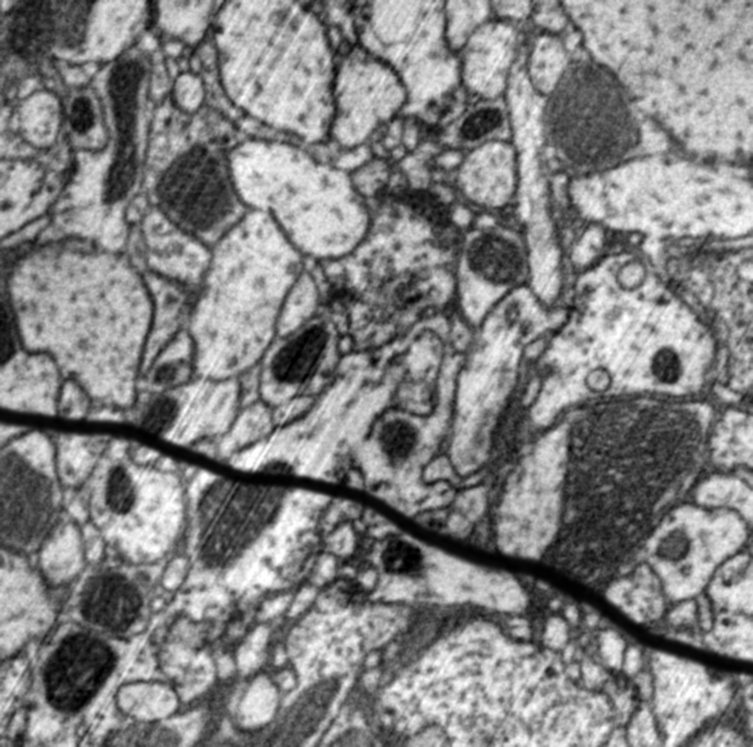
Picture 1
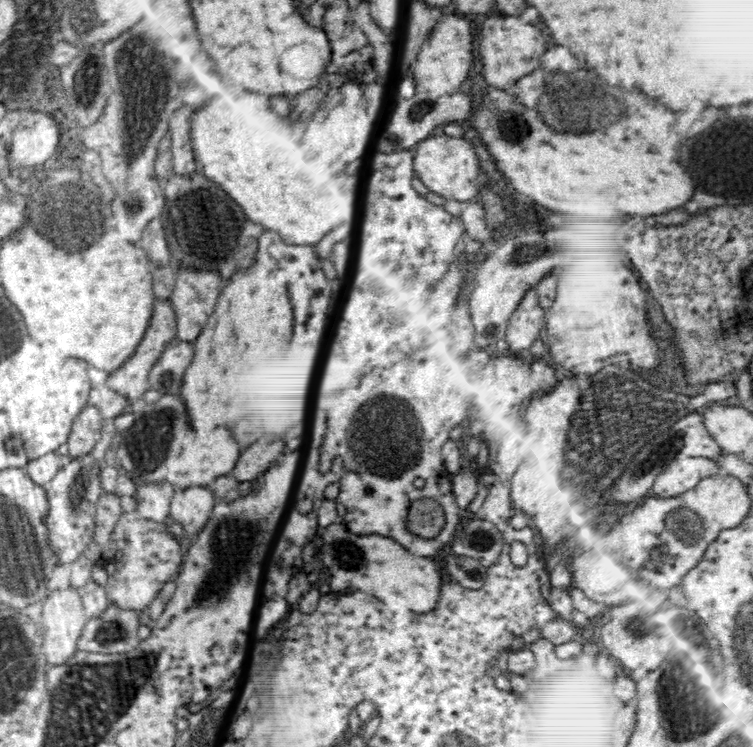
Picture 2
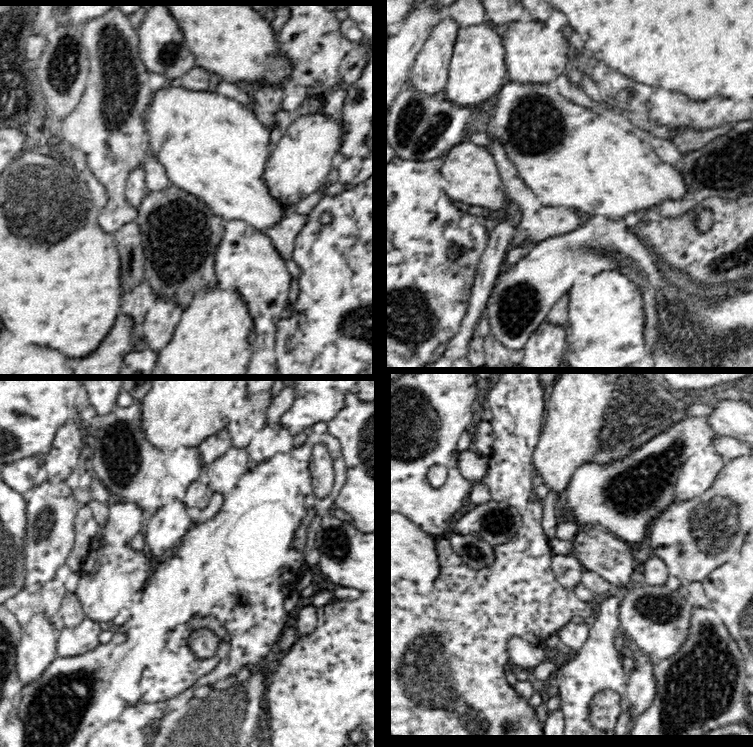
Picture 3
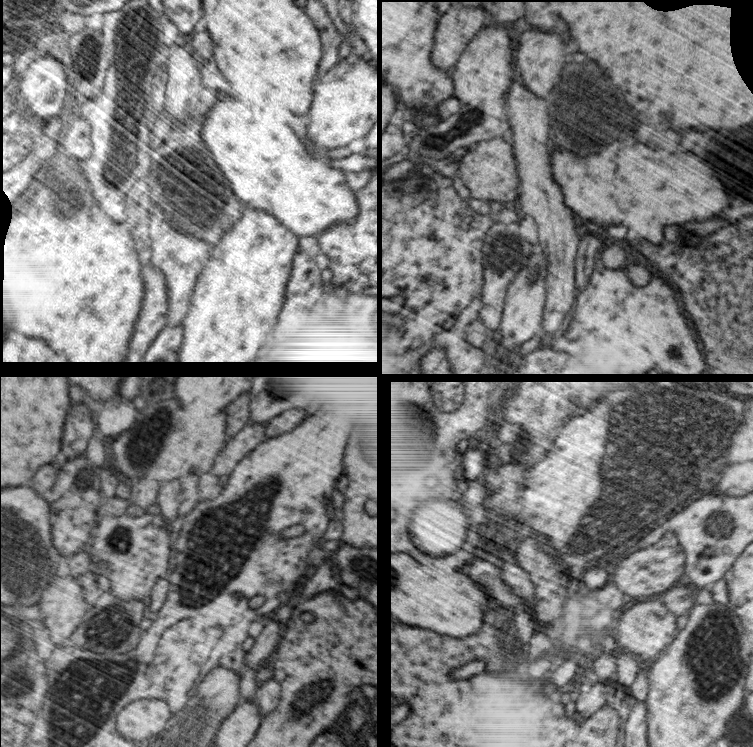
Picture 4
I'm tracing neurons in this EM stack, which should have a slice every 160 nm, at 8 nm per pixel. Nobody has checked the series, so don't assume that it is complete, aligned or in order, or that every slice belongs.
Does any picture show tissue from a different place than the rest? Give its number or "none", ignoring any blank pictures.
none

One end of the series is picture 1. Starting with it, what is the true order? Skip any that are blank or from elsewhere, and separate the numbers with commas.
1, 4, 2, 3

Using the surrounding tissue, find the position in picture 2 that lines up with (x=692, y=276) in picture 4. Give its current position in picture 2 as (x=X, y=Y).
(x=682, y=272)

